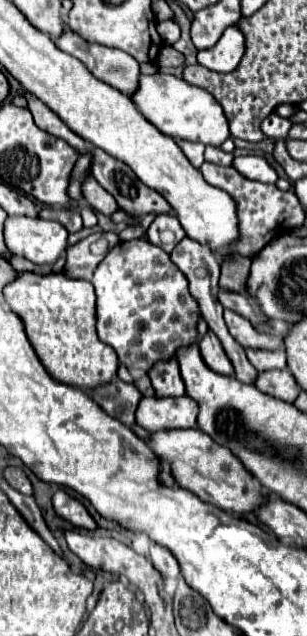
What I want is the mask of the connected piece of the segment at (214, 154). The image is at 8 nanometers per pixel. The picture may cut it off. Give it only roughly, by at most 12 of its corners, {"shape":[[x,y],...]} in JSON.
{"shape":[[206,147],[206,161],[232,165],[234,155],[220,147]]}

